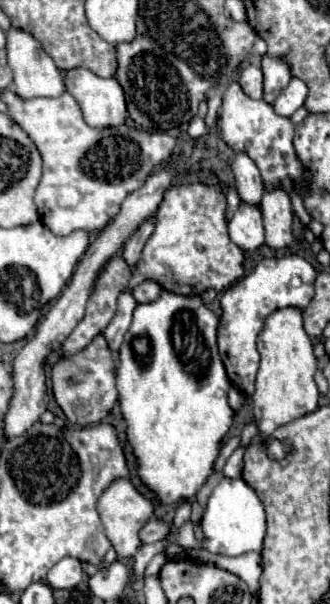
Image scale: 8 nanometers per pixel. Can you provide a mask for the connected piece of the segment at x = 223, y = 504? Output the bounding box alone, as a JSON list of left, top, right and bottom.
[201,477,265,557]

